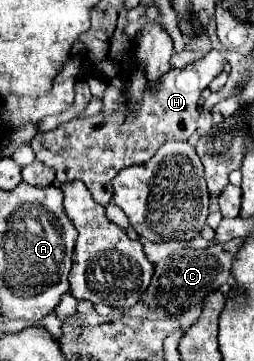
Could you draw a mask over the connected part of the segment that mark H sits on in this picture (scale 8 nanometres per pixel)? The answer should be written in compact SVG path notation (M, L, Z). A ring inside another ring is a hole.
M210 50L206 58L164 74L162 84L156 88L156 98L152 98L152 90L146 86L140 106L120 104L110 116L96 114L74 118L50 132L38 132L30 142L36 152L36 160L50 166L60 182L82 180L94 200L106 206L112 200L112 180L122 168L148 162L168 140L188 140L192 136L200 116L200 94L222 72L222 66L224 60L220 52ZM132 112L138 112L138 118L132 118Z

